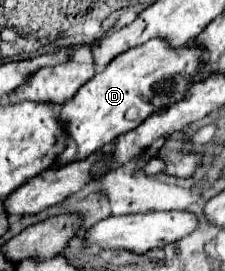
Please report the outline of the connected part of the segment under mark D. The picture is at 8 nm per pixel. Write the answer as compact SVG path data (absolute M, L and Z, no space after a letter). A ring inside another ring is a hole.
M148 40L116 56L62 106L60 120L66 128L66 148L56 156L50 168L62 168L88 158L92 152L110 144L116 136L136 128L152 112L182 100L186 90L192 86L192 76L200 70L200 56L202 48L194 48L192 44L168 48L164 40Z

